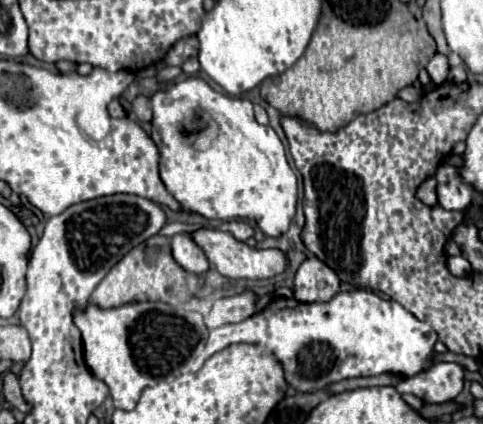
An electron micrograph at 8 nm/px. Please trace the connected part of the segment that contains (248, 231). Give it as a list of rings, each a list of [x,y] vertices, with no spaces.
[[[230,220],[230,222],[222,222],[220,230],[230,232],[236,240],[246,240],[246,238],[250,238],[250,236],[254,234],[252,226],[250,226],[248,222],[244,222],[244,220]]]

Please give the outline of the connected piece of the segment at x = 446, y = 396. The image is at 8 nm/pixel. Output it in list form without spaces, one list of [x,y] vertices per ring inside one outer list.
[[[436,362],[430,368],[402,378],[396,384],[400,394],[408,392],[426,404],[442,404],[454,400],[464,386],[464,368],[452,362]]]

